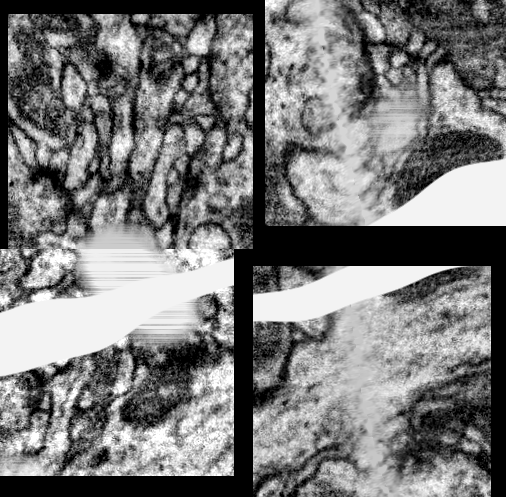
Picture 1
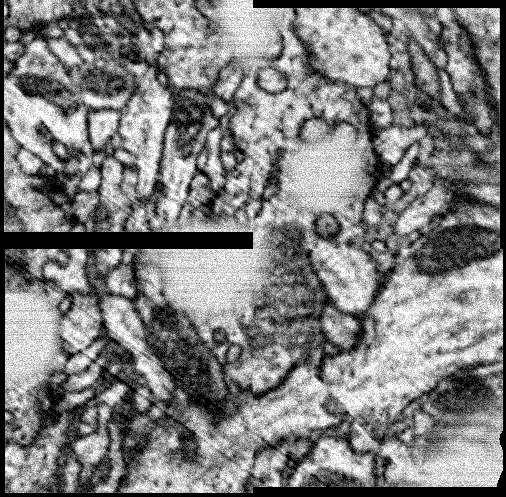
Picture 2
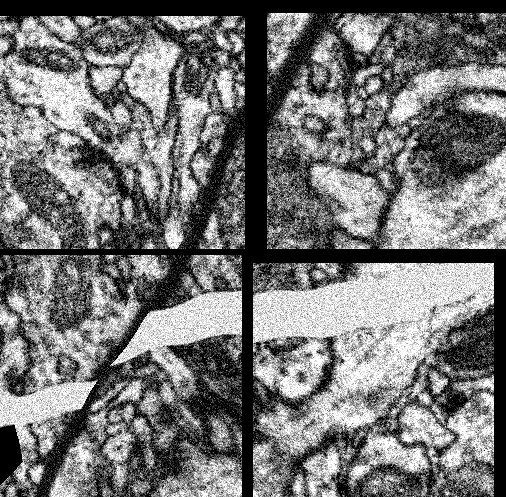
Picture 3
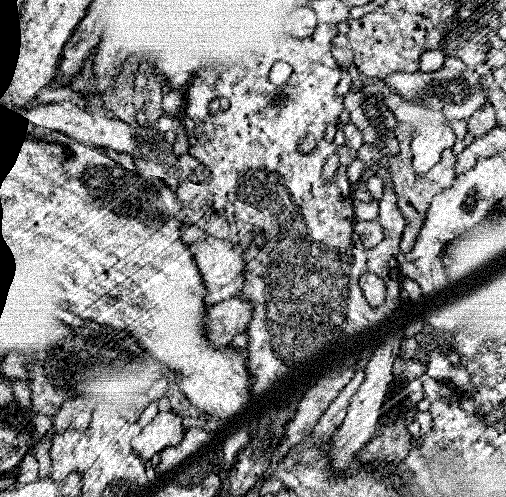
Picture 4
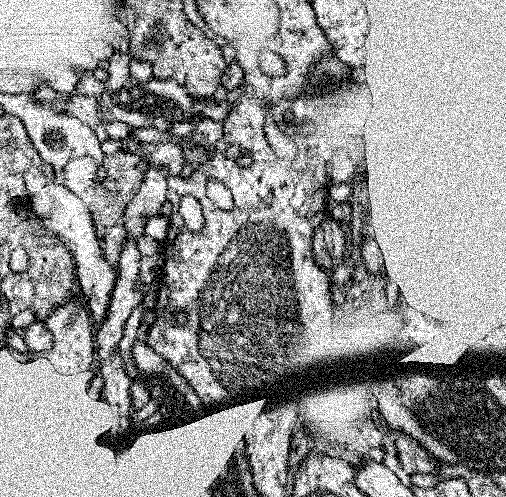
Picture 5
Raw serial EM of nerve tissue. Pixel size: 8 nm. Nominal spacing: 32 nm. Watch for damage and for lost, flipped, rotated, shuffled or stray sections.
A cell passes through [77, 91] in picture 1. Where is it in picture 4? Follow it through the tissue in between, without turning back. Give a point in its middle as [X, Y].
[482, 123]

